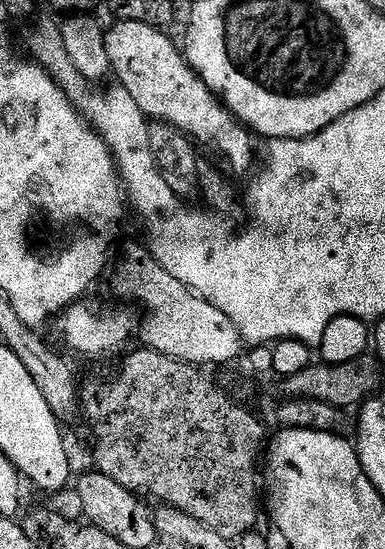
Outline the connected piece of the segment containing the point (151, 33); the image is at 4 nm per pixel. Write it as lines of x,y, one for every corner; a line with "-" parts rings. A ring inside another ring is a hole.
120,20
112,25
106,29
105,38
111,71
114,79
119,79
116,81
129,90
133,102
141,106
144,116
187,133
196,145
208,144
213,151
227,156
226,167
231,172
245,175
255,164
256,137
207,89
203,79
188,64
184,49
180,45
178,48
164,29
145,26
145,22

